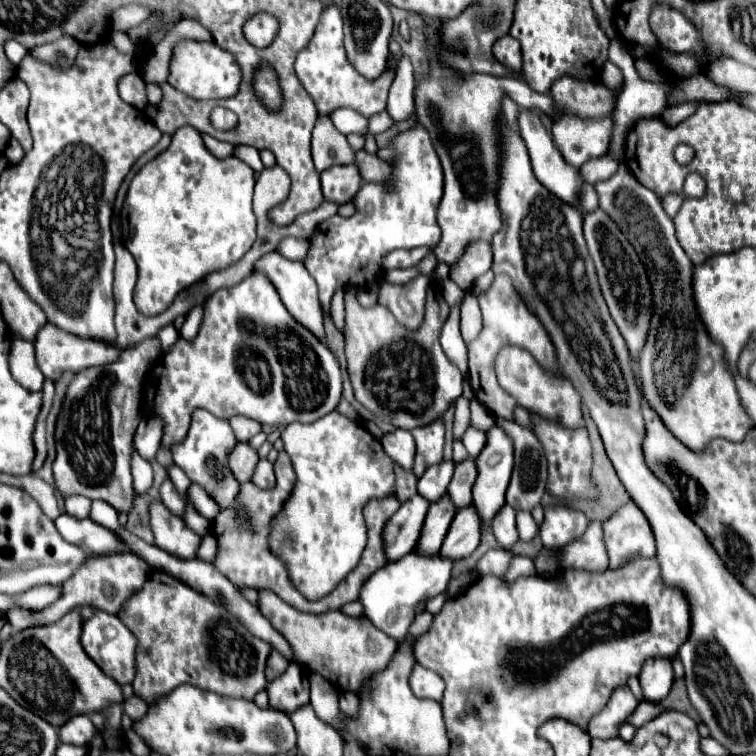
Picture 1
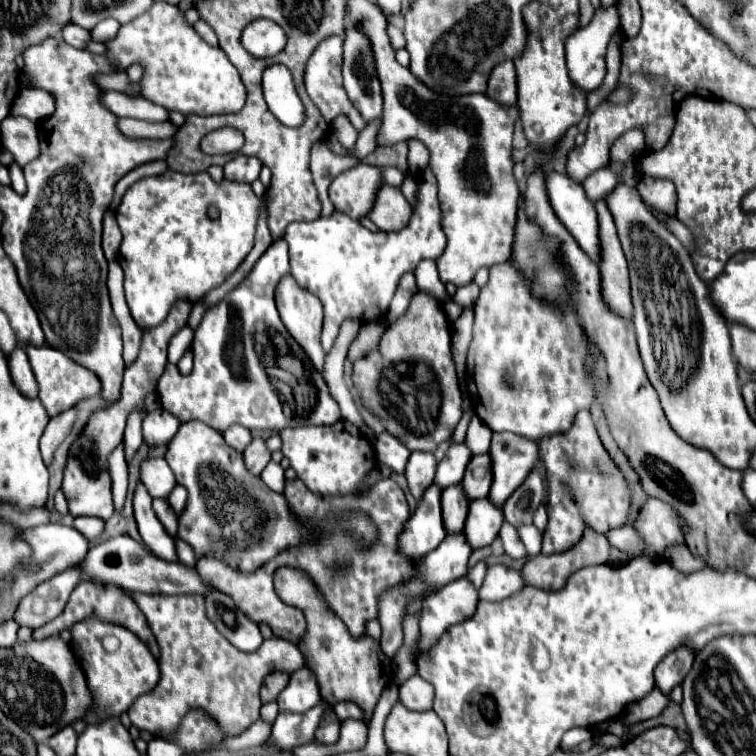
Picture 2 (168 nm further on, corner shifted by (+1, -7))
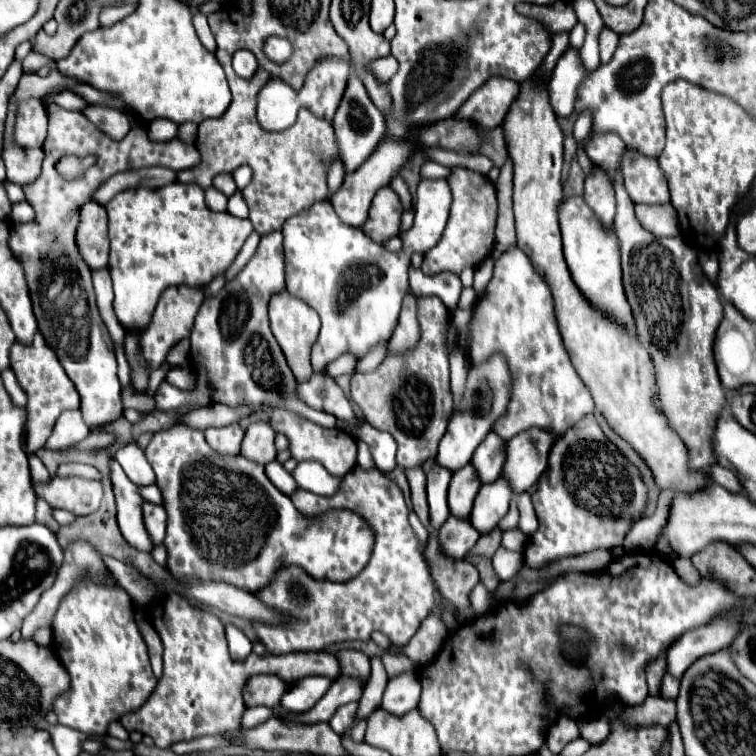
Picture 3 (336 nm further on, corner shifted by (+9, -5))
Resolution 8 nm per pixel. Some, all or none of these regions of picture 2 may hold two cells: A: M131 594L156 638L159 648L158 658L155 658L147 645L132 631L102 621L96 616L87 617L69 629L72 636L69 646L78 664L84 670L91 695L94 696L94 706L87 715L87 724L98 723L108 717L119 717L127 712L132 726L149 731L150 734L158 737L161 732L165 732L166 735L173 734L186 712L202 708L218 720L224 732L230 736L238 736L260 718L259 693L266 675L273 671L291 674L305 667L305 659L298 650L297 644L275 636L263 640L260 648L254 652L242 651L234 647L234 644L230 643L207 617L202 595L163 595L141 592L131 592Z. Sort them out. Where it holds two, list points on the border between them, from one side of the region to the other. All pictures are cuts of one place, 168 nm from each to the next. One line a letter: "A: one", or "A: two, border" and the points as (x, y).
A: two, border (157, 658), (159, 671), (157, 682), (151, 689), (143, 692), (129, 706), (127, 712)

